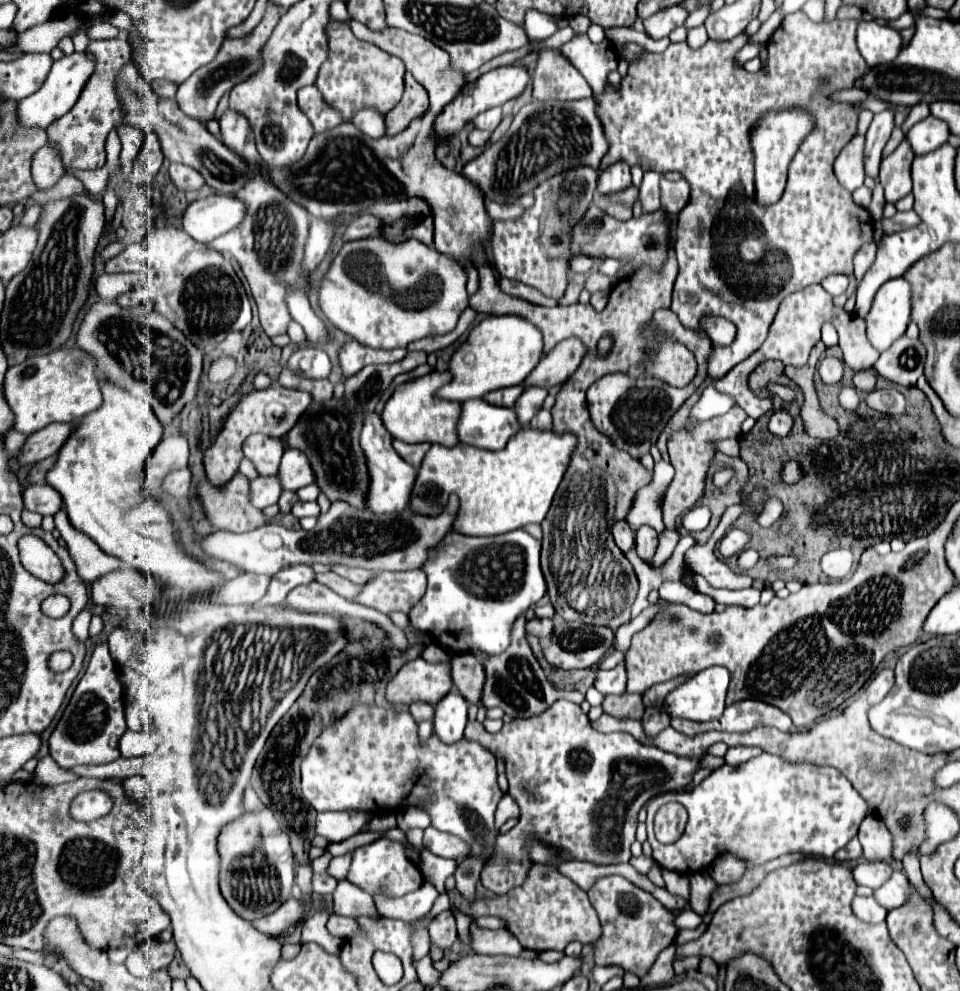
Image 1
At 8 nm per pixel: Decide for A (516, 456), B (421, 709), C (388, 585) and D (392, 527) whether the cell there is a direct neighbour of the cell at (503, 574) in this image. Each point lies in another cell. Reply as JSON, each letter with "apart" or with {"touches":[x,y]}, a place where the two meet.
{"A":{"touches":[486,535]},"B":"apart","C":{"touches":[424,591]},"D":{"touches":[434,548]}}

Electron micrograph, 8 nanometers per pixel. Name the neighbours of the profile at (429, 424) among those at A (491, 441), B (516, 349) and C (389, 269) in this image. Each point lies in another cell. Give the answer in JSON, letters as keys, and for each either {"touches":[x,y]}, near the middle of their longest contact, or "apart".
{"A":{"touches":[457,423]},"B":{"touches":[447,384]},"C":"apart"}

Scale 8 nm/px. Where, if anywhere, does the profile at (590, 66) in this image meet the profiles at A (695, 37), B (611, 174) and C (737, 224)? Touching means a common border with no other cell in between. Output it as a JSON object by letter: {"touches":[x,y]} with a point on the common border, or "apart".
{"A":"apart","B":"apart","C":{"touches":[603,92]}}

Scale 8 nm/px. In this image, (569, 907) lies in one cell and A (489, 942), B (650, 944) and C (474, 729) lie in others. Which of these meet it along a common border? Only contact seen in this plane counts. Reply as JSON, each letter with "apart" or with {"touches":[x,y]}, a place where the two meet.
{"A":{"touches":[515,937]},"B":{"touches":[596,914]},"C":{"touches":[513,886]}}

